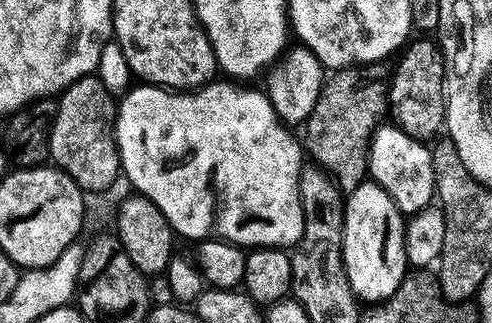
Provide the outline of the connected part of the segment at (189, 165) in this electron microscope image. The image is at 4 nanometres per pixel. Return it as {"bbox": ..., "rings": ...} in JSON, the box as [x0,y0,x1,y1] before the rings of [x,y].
{"bbox":[114,80,304,247],"rings":[[[211,80],[193,91],[171,91],[138,83],[135,89],[120,97],[114,118],[114,137],[118,141],[121,172],[134,184],[135,194],[147,197],[160,207],[164,219],[168,219],[179,238],[191,237],[198,243],[211,236],[211,189],[214,225],[221,240],[239,247],[293,247],[304,231],[304,211],[298,190],[304,164],[303,146],[278,118],[265,92],[241,89],[238,86],[241,84],[218,80]]]}

